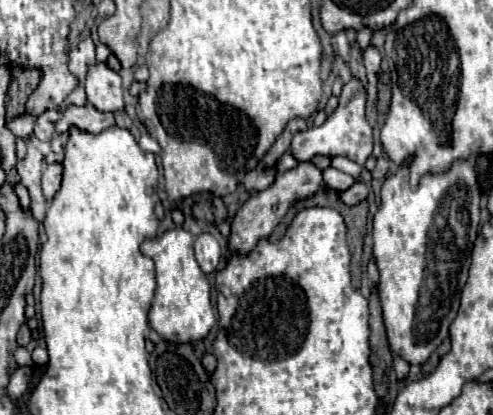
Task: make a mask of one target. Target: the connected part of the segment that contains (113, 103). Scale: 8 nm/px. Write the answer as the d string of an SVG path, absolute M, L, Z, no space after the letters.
M96 62L88 66L86 96L90 104L98 106L98 110L110 110L110 112L124 110L122 78L106 62Z

